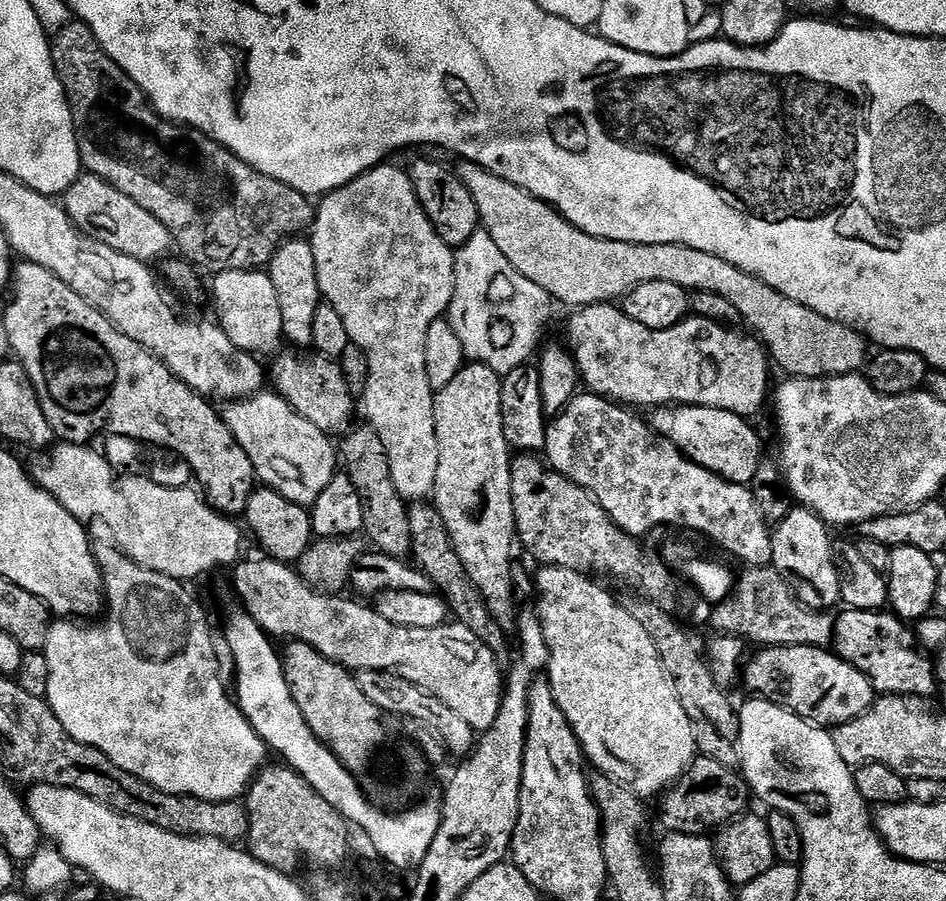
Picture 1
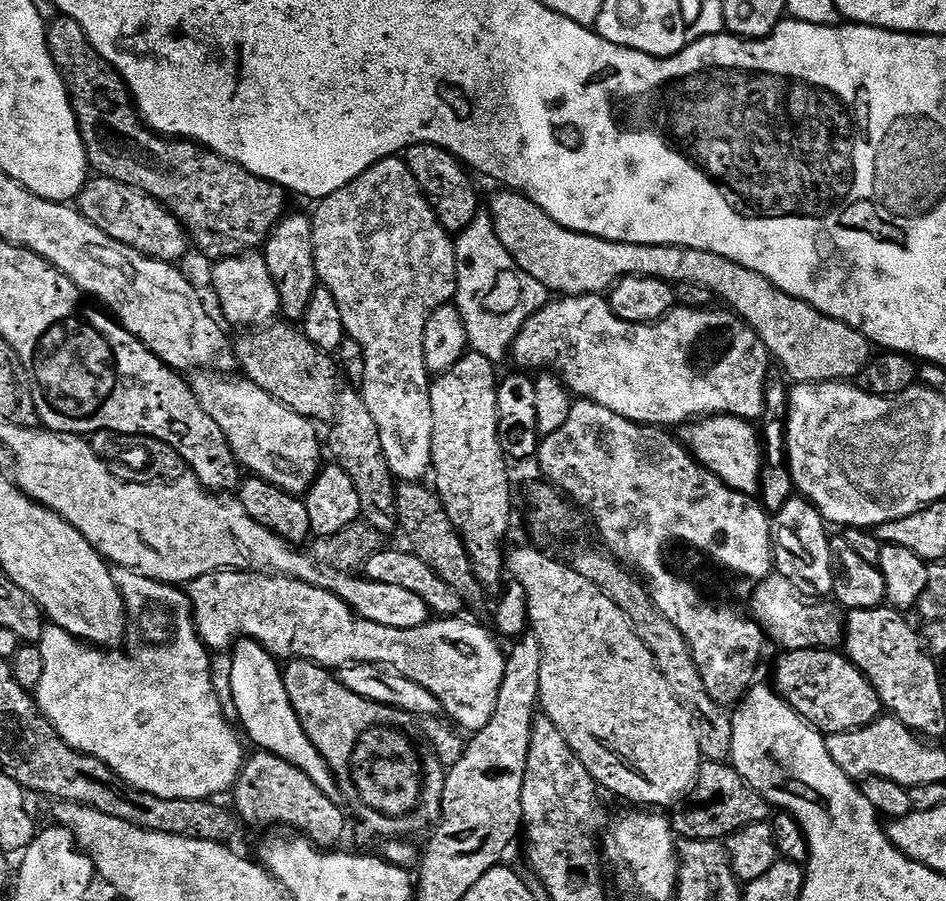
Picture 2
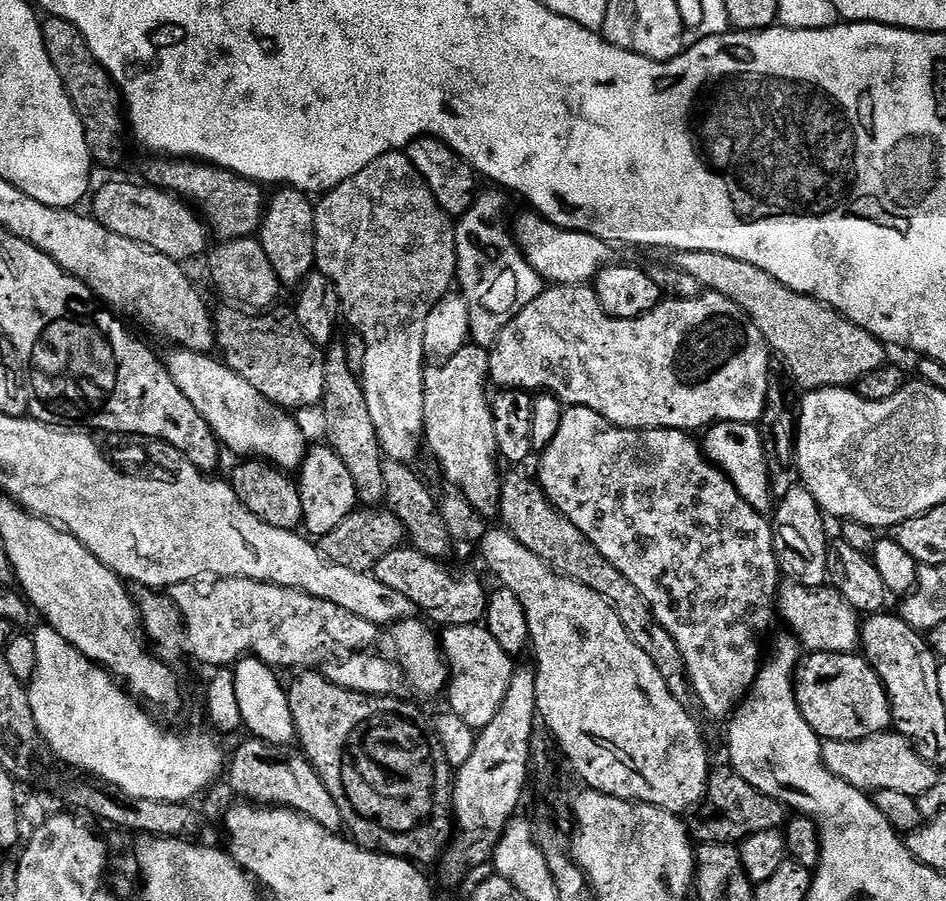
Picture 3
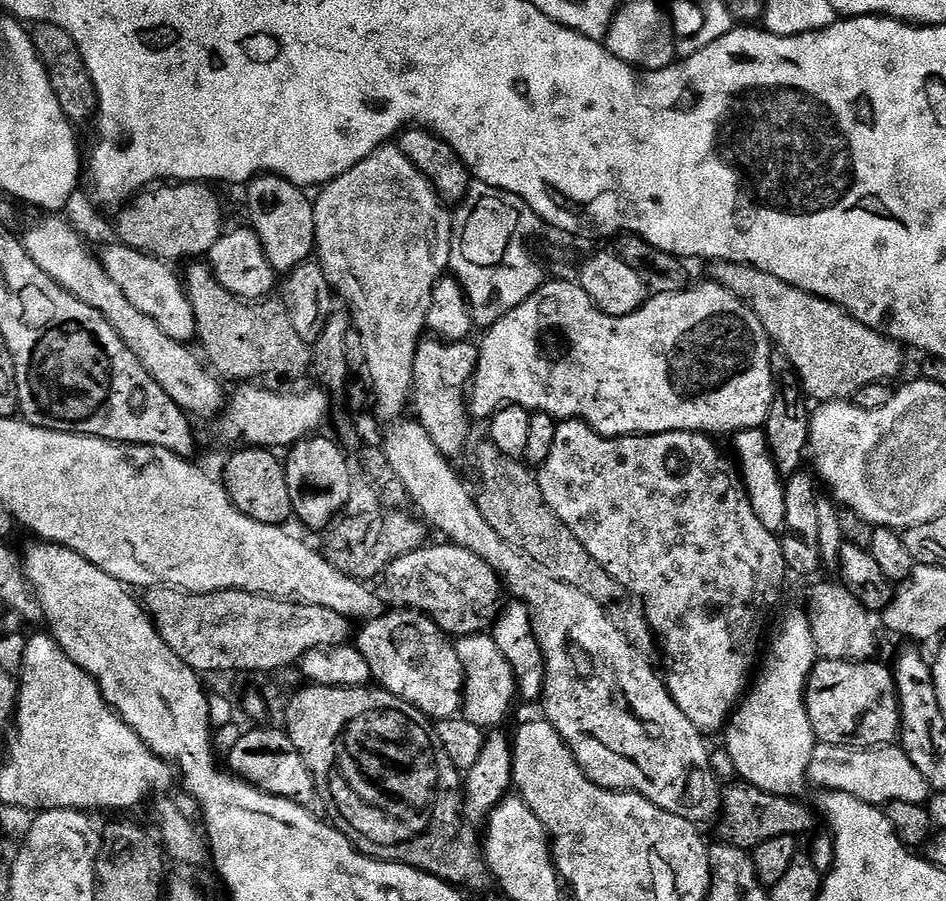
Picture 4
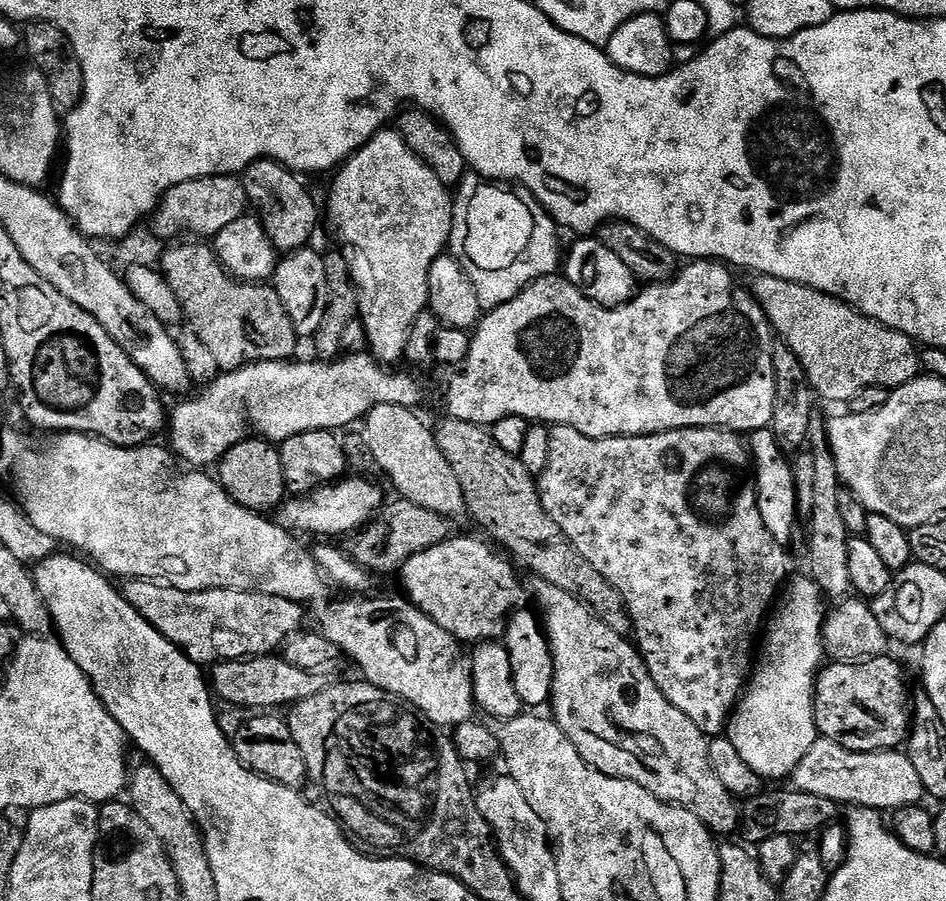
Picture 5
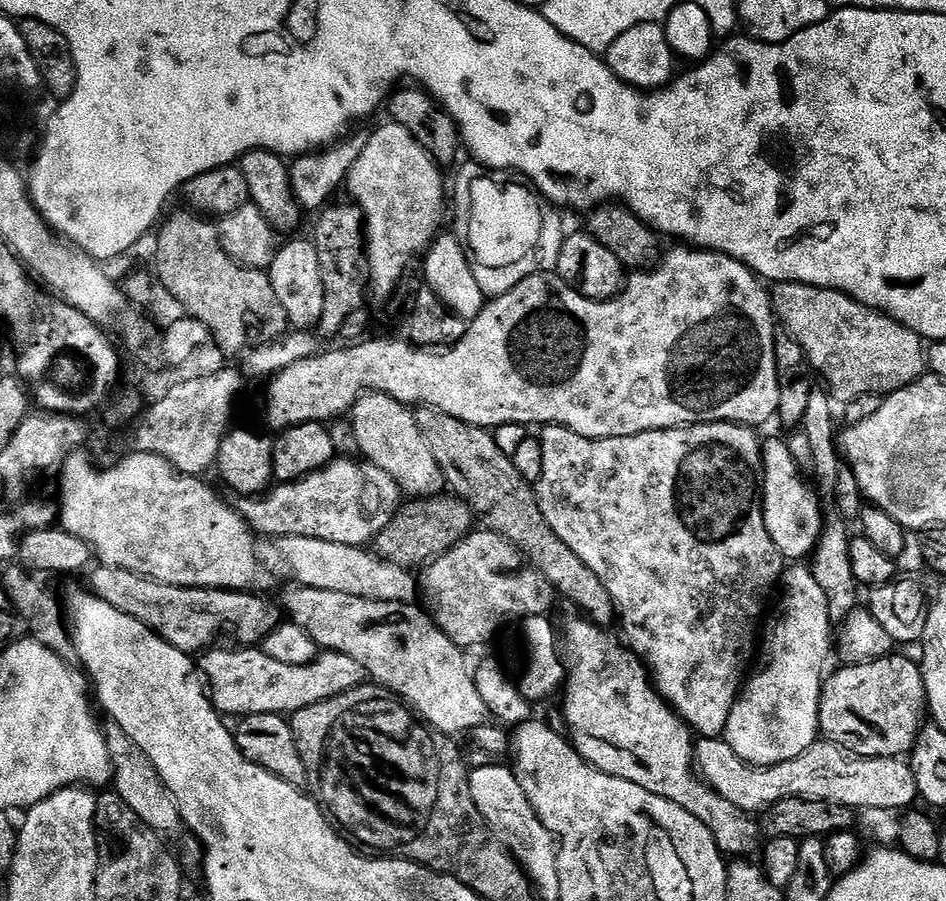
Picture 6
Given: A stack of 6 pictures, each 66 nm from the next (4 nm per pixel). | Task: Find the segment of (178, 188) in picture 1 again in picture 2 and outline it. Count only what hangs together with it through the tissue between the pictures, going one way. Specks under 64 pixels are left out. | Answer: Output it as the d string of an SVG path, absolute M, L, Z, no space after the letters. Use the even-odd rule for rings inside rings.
M57 15L47 25L47 29L48 49L54 58L58 74L62 74L64 79L91 171L128 184L155 198L184 227L191 247L195 251L197 248L208 262L252 254L263 249L268 235L276 229L276 223L286 215L285 189L250 174L250 170L246 170L240 164L235 164L217 152L210 152L199 144L179 138L157 136L141 120L136 105L132 103L132 93L124 85L124 79L100 57L98 50L94 50L82 26L78 26L74 18Z

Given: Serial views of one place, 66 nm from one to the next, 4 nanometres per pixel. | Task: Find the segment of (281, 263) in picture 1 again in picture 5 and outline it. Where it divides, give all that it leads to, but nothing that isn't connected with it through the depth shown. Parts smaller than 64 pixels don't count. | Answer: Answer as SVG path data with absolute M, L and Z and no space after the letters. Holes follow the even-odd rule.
M255 160L249 168L242 173L244 189L248 195L251 211L262 222L266 234L272 245L276 247L277 253L287 254L297 252L299 248L307 248L313 243L312 235L316 232L316 223L321 223L322 212L316 209L316 200L308 193L308 188L303 184L301 177L284 164L276 160Z

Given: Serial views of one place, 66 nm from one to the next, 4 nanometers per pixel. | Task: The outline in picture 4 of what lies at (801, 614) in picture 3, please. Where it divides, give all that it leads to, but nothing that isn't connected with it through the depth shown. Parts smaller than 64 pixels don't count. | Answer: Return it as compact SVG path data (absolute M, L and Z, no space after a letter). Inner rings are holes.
M833 582L814 585L806 608L812 621L817 653L823 659L859 662L871 660L877 655L876 643L880 640L876 633L877 617L866 606L862 606L862 602L858 602L858 598L854 598L854 594L850 594L850 590L846 590L843 584Z

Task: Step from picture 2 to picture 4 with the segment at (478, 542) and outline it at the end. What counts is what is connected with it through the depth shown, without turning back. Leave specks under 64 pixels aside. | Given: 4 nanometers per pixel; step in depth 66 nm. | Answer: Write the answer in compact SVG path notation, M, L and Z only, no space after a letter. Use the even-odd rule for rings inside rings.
M439 338L428 339L421 339L414 360L411 398L414 408L416 404L414 416L426 434L430 434L434 446L438 446L445 456L456 458L472 432L473 421L466 403L466 389L476 373L480 349L475 343L472 345L471 339L451 342Z

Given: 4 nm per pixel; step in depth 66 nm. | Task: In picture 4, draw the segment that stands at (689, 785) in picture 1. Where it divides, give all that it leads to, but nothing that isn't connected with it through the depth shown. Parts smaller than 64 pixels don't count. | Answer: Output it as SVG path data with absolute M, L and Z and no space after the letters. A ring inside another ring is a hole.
M732 782L723 789L720 802L718 825L725 841L745 850L755 850L762 842L779 836L803 837L803 832L811 833L812 812L803 804L803 799L791 796L770 794L761 788L755 788L747 782Z

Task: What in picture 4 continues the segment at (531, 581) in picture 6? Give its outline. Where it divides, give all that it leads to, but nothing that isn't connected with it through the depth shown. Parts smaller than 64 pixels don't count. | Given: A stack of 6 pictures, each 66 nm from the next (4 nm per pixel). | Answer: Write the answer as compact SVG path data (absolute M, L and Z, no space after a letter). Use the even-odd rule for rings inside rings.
M451 542L439 543L402 554L385 570L382 583L392 591L397 605L428 616L452 638L487 633L502 611L499 576L478 554Z

